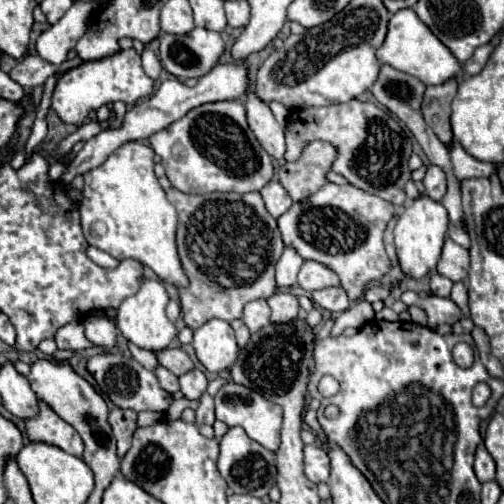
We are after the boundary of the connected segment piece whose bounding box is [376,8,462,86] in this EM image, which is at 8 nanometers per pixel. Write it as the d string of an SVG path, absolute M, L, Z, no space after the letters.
M412 8L396 12L390 18L384 44L376 50L376 58L382 64L388 64L388 66L392 66L404 74L418 78L426 86L428 84L442 84L442 82L462 74L460 62L454 60L450 50L426 28L426 24L422 24L422 20L418 20L418 16Z

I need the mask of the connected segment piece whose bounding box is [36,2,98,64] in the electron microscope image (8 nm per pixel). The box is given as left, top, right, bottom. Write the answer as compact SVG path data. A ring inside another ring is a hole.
M74 2L72 8L46 32L40 34L36 42L38 56L50 64L62 64L68 52L76 46L78 38L86 32L98 4Z

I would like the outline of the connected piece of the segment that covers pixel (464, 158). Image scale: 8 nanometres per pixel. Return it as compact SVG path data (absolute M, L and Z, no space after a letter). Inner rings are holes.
M458 140L450 142L450 162L452 162L452 172L458 178L458 182L470 180L470 178L480 178L480 176L490 176L494 172L492 164L472 158Z

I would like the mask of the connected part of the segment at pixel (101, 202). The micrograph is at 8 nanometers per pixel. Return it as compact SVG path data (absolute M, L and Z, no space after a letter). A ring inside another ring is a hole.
M126 144L106 158L96 170L84 174L80 208L82 230L90 246L96 246L118 260L134 258L150 266L160 280L186 286L186 276L176 252L178 212L166 200L154 176L154 150L146 144Z

